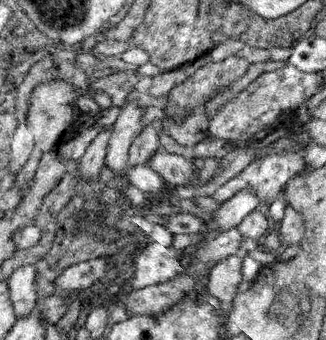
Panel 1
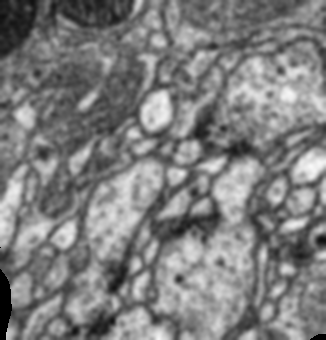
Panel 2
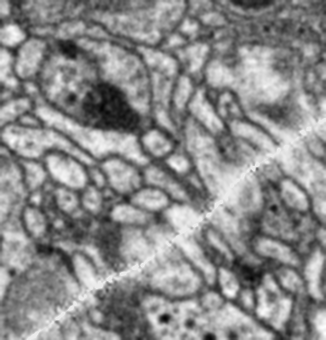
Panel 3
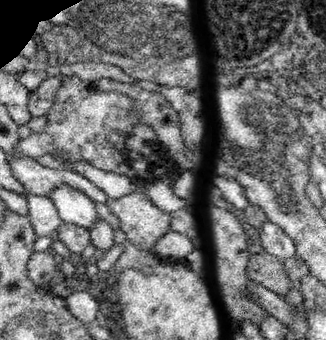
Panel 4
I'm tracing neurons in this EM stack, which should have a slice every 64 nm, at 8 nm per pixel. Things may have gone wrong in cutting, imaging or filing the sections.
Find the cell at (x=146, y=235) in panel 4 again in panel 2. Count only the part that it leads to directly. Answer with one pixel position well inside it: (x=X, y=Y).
(x=204, y=275)

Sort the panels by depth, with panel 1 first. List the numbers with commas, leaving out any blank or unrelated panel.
1, 3, 4, 2

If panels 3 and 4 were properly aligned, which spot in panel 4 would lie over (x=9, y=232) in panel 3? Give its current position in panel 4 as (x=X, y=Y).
(x=10, y=270)

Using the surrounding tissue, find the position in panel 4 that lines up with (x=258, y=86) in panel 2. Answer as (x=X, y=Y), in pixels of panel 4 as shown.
(x=119, y=121)

